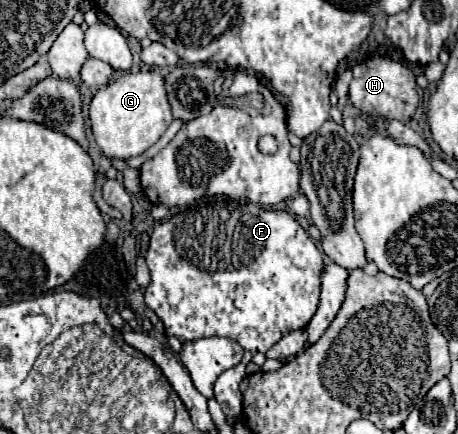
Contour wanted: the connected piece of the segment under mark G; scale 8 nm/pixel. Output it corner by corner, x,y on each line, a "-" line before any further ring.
158,71
124,73
96,91
90,103
92,135
100,153
108,159
130,159
152,147
172,123
172,113
166,99
162,75

